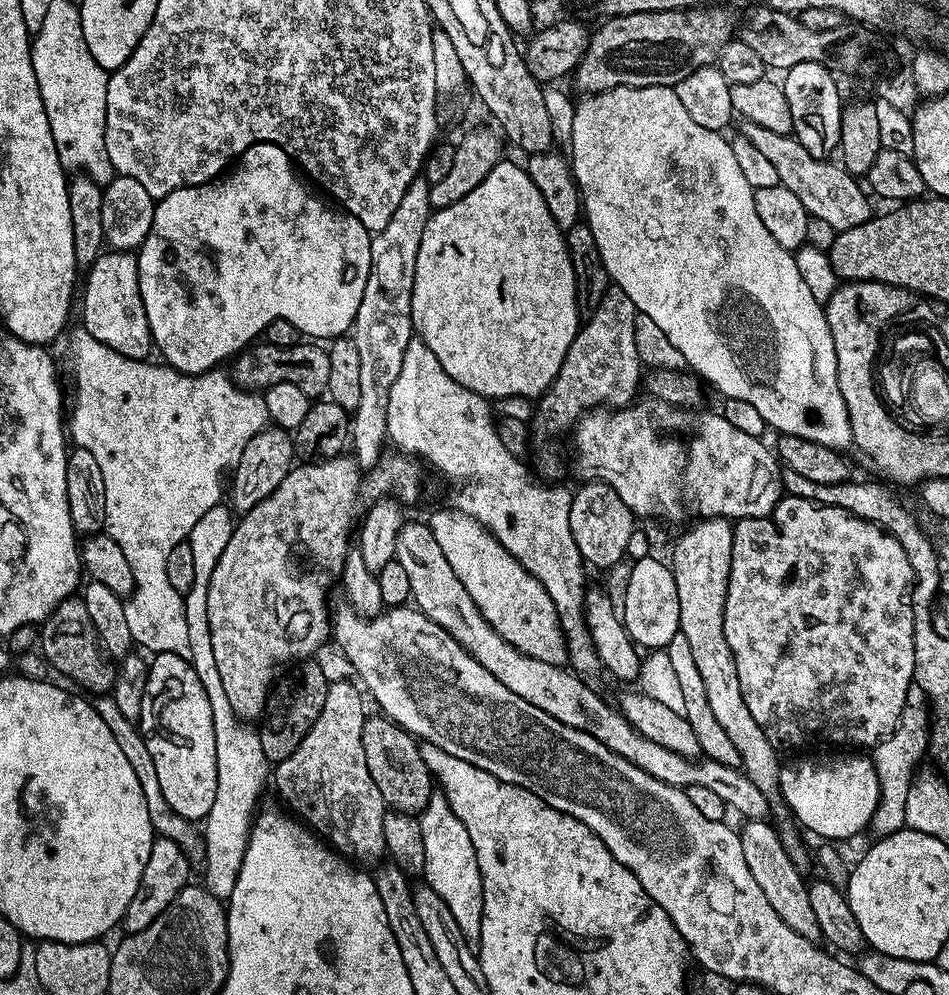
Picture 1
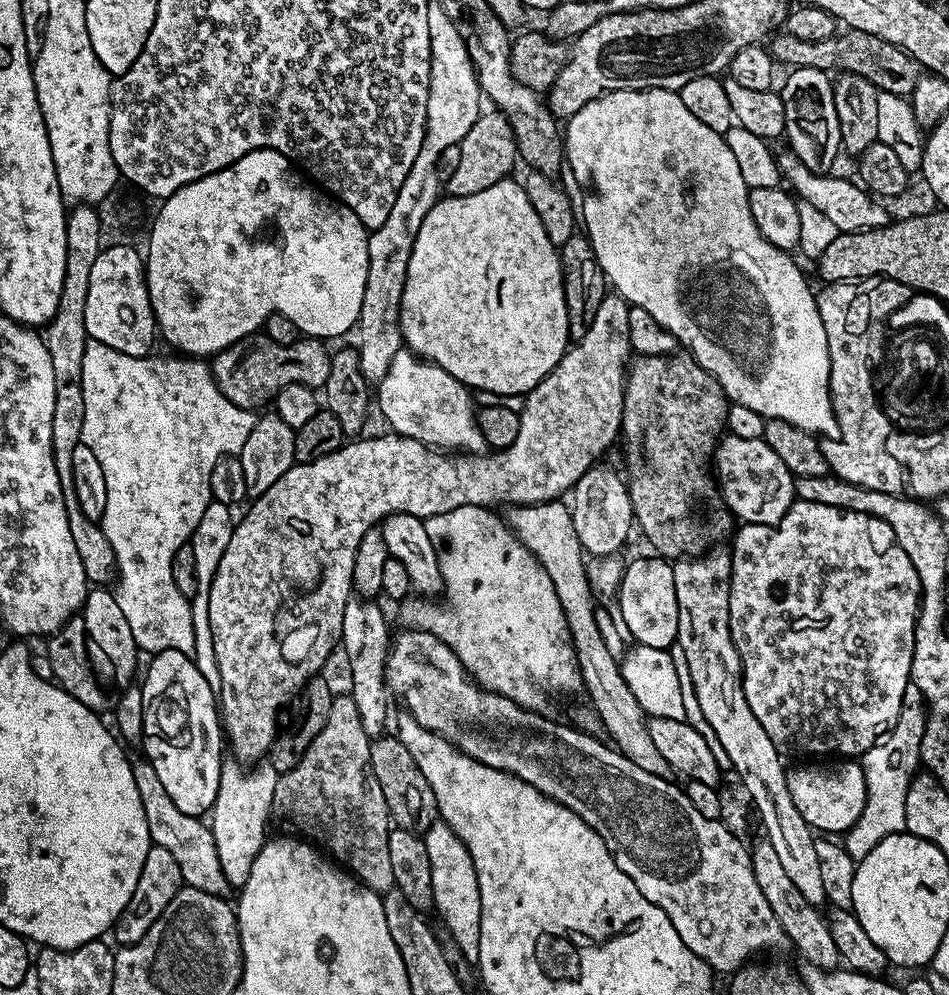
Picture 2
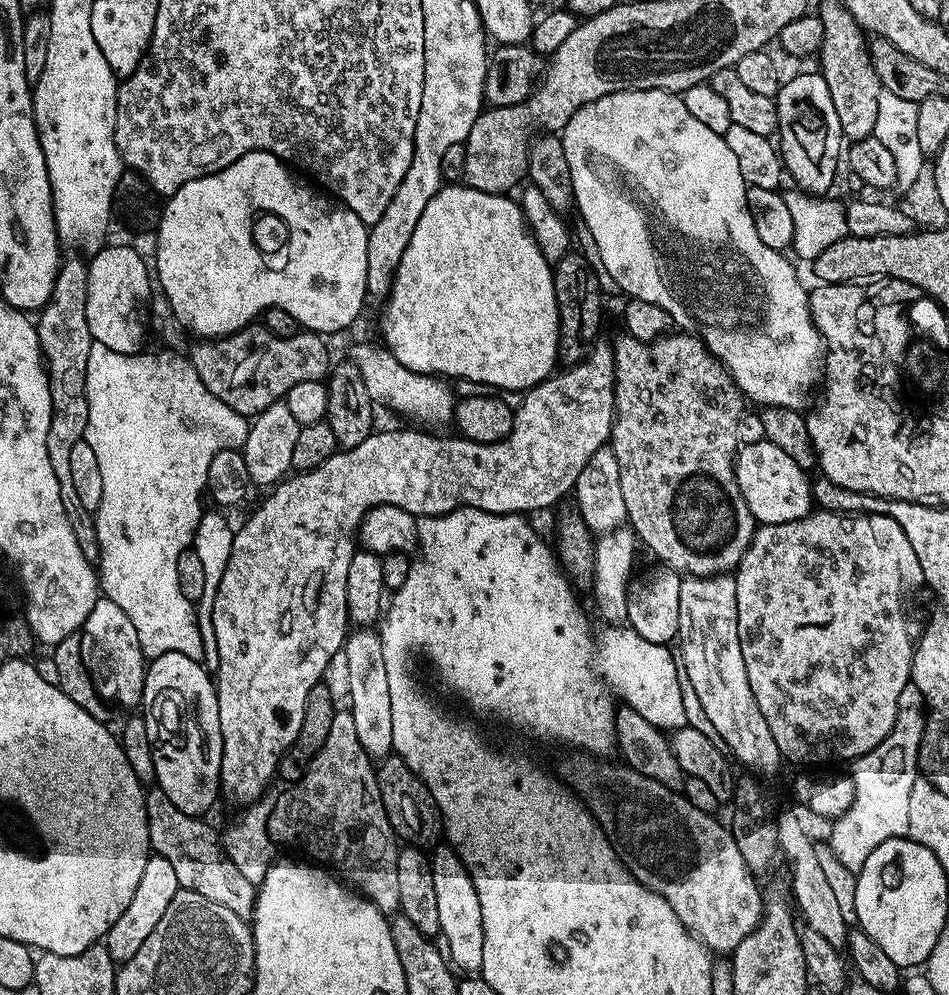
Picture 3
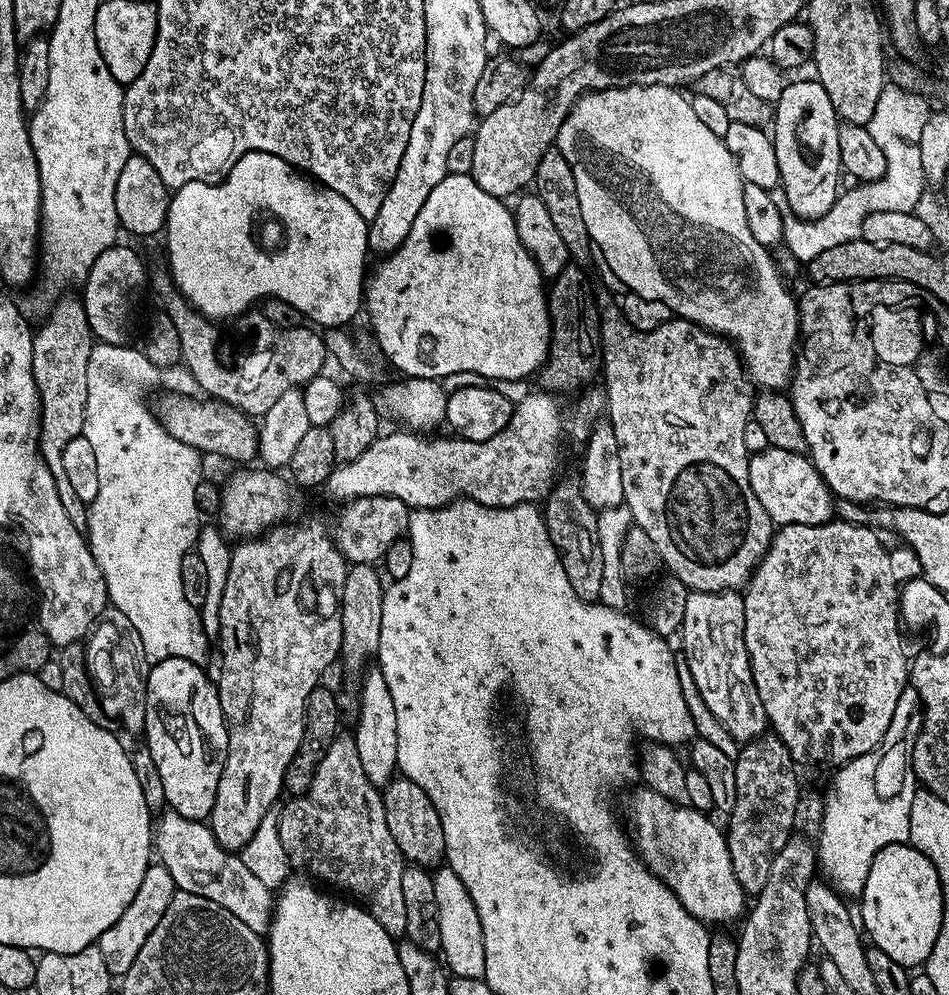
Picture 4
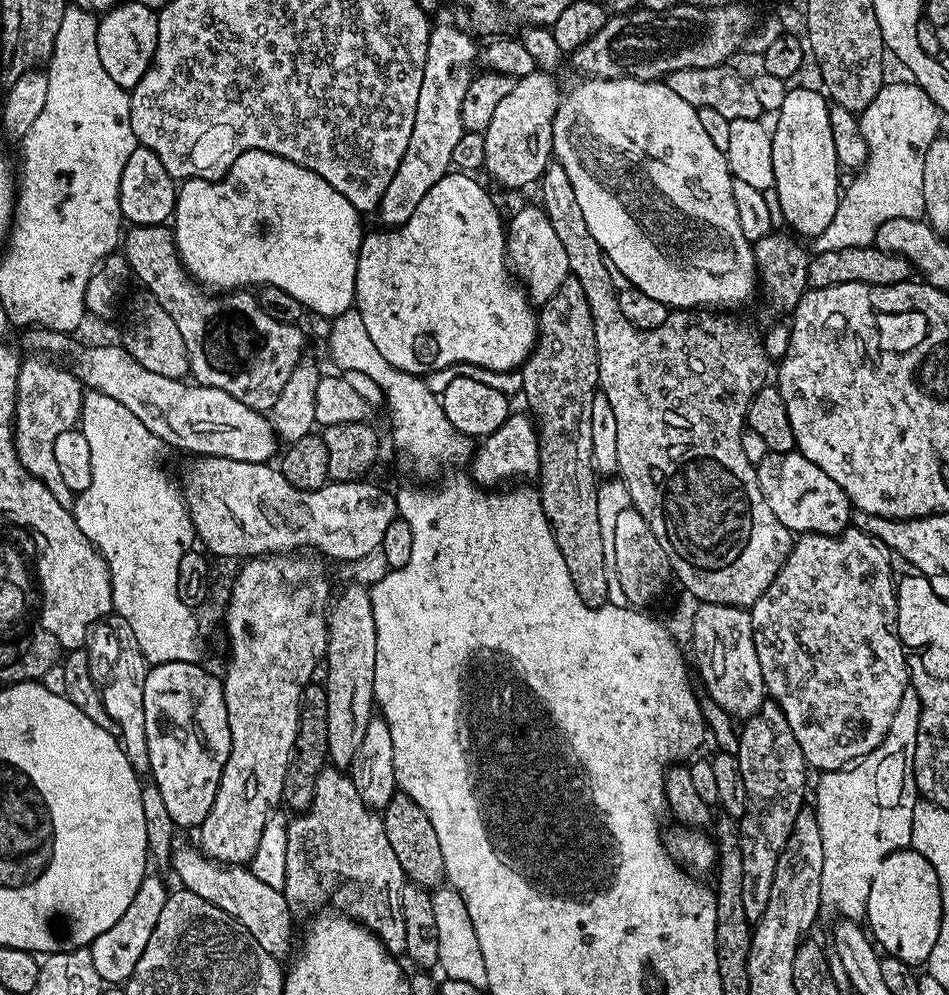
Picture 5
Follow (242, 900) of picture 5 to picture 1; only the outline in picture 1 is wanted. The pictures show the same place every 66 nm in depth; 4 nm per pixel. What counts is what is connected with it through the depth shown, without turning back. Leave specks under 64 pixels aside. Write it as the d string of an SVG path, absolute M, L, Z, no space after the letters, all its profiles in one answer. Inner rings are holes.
M100 694L95 697L94 707L97 714L110 726L110 734L114 734L114 742L118 742L118 747L122 749L122 754L126 754L126 759L130 762L130 767L134 769L134 774L138 774L138 782L142 786L142 798L146 798L146 810L150 810L150 822L152 831L157 837L165 836L174 842L178 842L180 849L189 858L196 858L202 852L202 840L194 829L193 821L182 818L166 802L162 790L158 786L158 773L154 771L154 758L150 758L150 750L144 741L144 734L133 721L128 720L122 710L118 710L118 702L112 700L111 695Z

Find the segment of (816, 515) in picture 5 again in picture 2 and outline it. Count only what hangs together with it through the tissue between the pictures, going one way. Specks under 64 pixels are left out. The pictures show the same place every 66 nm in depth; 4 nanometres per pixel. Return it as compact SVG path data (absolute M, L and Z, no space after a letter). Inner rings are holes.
M725 435L716 446L714 472L729 512L746 524L777 524L797 499L796 481L786 462L758 438Z

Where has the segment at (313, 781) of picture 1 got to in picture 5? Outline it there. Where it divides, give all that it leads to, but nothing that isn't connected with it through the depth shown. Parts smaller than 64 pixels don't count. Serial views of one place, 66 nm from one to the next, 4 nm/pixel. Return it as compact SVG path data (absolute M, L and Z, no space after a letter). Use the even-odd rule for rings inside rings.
M325 766L318 776L314 802L304 813L293 815L288 822L286 882L282 889L288 903L316 908L312 910L324 910L331 906L369 928L389 952L400 954L406 946L406 922L402 918L402 890L405 883L406 877L398 862L398 854L394 854L394 846L390 846L390 838L386 838L381 813L369 808L347 771Z

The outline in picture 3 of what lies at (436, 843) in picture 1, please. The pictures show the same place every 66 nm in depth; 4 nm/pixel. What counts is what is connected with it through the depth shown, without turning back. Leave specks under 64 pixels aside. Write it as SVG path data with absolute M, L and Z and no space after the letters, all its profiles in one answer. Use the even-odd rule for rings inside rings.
M450 846L443 847L437 847L430 856L434 874L434 894L438 898L440 936L442 941L444 940L443 947L446 949L447 959L457 969L460 967L464 974L476 974L482 966L482 938L484 937L482 906L478 906L478 890L474 890L474 882L466 866L460 861L458 853Z

